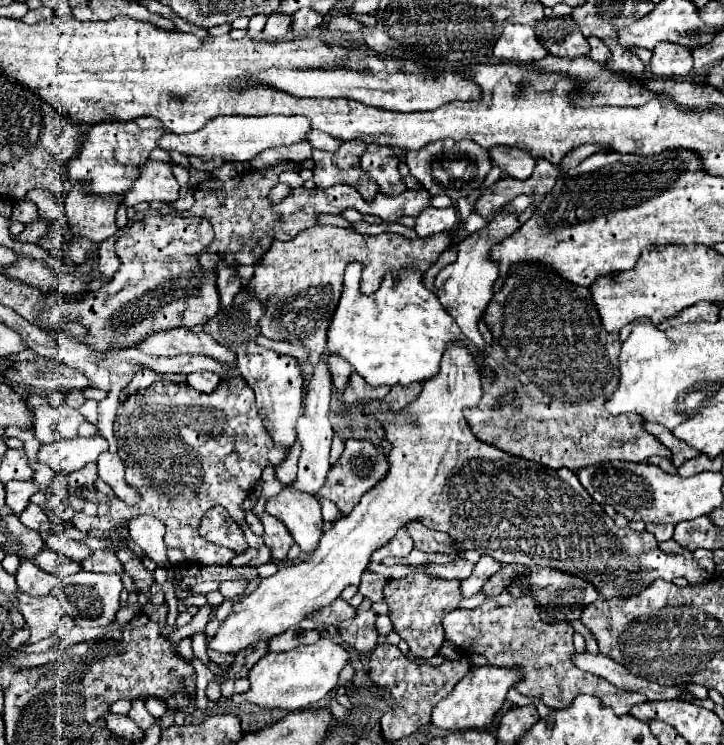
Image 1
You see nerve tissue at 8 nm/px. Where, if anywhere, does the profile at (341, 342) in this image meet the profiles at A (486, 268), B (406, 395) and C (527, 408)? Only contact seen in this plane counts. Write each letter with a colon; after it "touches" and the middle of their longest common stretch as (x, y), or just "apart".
A: touches (457, 323)
B: touches (407, 385)
C: touches (484, 364)

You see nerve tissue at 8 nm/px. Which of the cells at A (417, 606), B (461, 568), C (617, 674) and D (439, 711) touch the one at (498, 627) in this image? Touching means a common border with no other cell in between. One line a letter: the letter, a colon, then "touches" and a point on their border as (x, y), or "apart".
A: touches (441, 621)
B: apart
C: touches (605, 679)
D: touches (510, 667)

